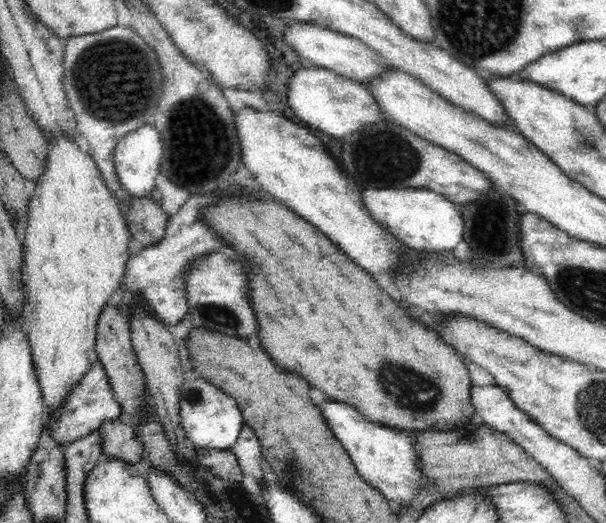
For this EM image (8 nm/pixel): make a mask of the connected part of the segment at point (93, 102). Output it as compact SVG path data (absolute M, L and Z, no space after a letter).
M131 27L104 29L103 32L87 33L83 36L68 37L63 41L64 75L63 86L70 110L75 114L76 129L87 151L99 166L111 192L123 204L130 204L133 196L119 186L116 180L113 152L122 137L150 123L153 112L158 107L162 94L162 76L156 51L147 44Z

